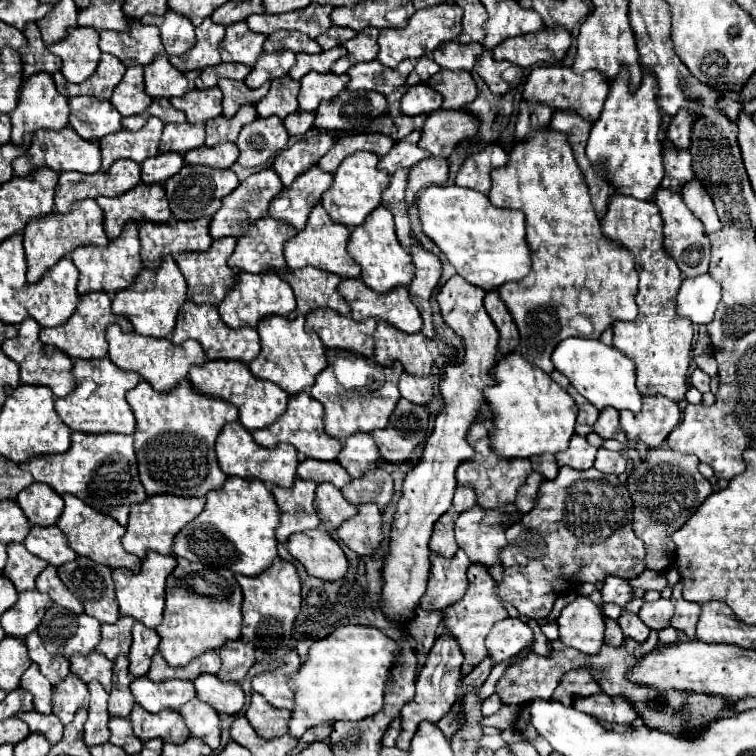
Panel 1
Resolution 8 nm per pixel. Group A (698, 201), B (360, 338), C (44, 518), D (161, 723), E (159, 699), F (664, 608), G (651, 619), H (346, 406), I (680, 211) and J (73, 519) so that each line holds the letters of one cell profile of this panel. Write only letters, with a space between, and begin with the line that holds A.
A
B
C
D
E
F G
H
I
J

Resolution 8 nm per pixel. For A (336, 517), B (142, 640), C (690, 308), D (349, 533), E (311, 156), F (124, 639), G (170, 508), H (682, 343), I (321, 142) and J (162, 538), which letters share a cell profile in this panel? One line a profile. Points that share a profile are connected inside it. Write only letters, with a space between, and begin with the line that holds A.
A
B
C
D
E I
F
G J
H

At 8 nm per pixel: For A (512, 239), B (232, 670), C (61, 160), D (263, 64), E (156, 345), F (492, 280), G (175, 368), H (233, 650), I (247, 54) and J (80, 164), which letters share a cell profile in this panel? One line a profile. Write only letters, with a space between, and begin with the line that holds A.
A F
B H
C J
D
E G
I

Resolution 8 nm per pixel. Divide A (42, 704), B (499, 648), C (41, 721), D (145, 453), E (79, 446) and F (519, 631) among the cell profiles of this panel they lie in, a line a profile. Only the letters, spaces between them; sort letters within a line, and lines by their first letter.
A
B F
C
D
E

